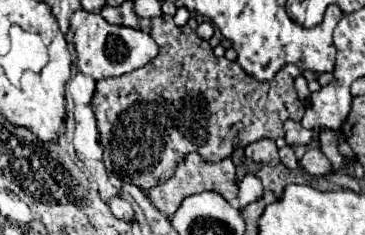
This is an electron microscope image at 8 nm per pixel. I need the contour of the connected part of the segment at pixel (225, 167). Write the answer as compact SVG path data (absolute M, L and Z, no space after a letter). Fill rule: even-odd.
M190 153L178 165L178 169L176 169L176 173L174 173L172 179L168 179L162 185L152 187L150 191L146 191L146 195L152 199L152 203L156 205L158 211L162 211L166 217L172 217L174 211L180 207L182 199L186 199L188 195L194 195L194 193L202 193L202 191L216 191L226 201L234 199L238 195L238 183L236 183L234 163L230 159L224 159L224 161L218 161L218 163L206 163L206 161L202 161L202 157L198 153Z

